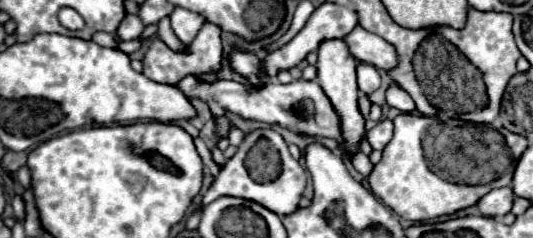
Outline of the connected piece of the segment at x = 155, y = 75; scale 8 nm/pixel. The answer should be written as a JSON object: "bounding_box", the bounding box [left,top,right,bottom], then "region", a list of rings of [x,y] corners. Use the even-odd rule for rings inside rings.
{"bounding_box":[142,23,224,85],"region":[[[204,23],[204,27],[194,37],[194,41],[190,45],[184,45],[182,51],[172,51],[164,41],[154,39],[142,59],[144,63],[142,73],[152,81],[176,85],[176,81],[180,81],[180,77],[184,75],[206,75],[206,73],[216,75],[222,69],[222,61],[224,61],[224,47],[222,47],[222,37],[220,37],[220,27],[212,23]]]}

